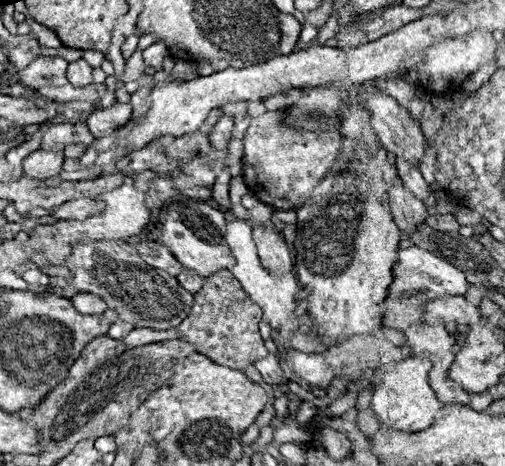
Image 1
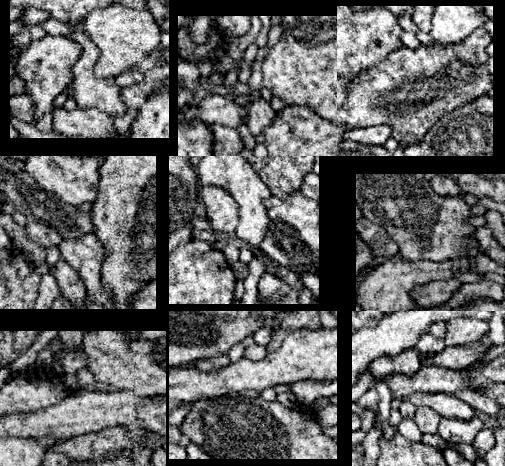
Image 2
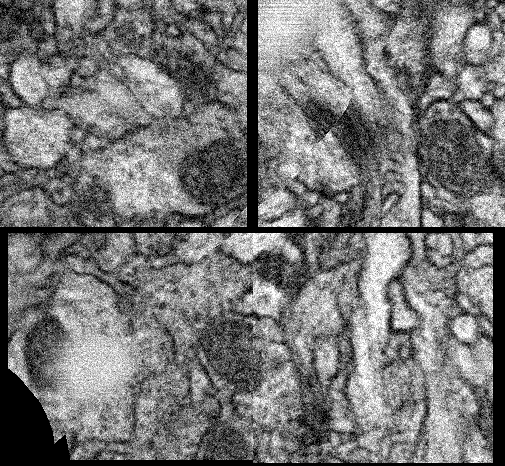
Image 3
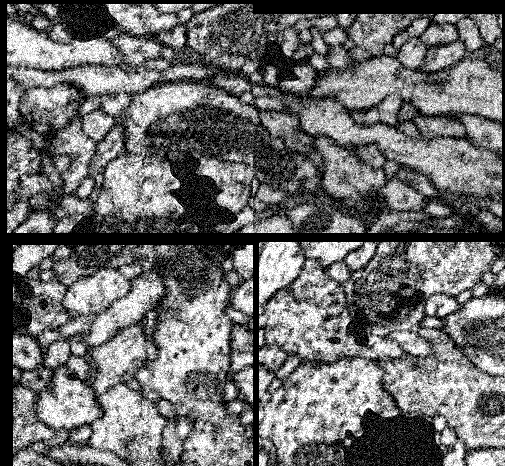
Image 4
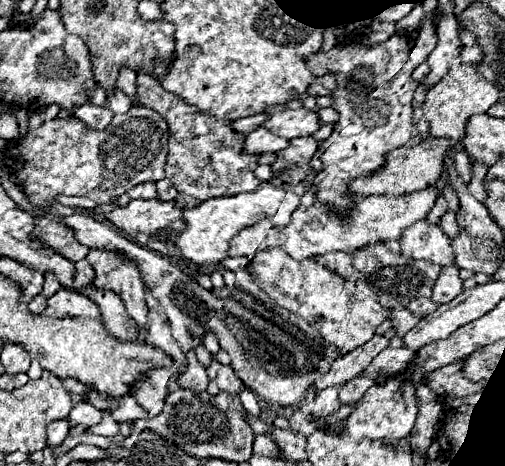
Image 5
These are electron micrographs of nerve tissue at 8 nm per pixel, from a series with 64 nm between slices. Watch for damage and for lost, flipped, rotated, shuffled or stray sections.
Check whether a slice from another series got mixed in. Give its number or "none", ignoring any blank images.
none

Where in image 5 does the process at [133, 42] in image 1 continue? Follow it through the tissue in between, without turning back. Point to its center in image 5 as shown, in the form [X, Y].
[56, 432]

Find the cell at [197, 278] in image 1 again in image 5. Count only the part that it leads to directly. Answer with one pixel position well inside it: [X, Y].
[165, 191]

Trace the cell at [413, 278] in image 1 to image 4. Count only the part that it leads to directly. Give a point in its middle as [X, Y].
[94, 294]

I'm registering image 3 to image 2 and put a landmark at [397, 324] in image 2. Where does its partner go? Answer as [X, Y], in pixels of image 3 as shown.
[360, 317]

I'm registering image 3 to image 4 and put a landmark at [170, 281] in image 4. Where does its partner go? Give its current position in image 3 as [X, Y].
[196, 154]

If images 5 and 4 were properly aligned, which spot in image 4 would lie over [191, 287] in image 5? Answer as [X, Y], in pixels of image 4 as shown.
[277, 180]

